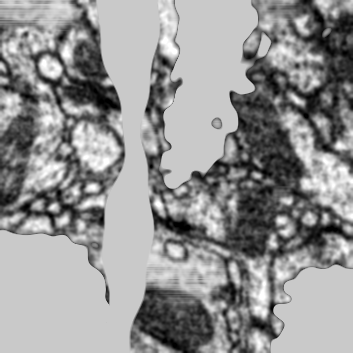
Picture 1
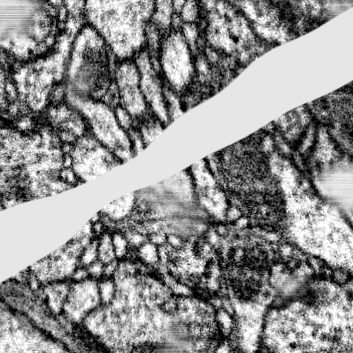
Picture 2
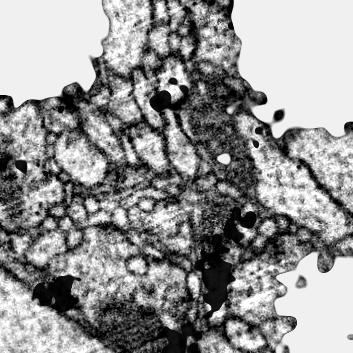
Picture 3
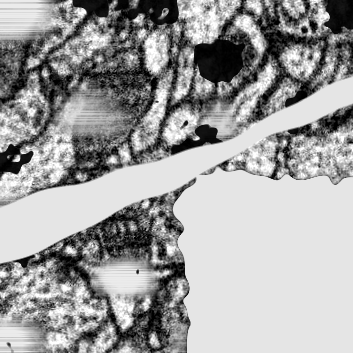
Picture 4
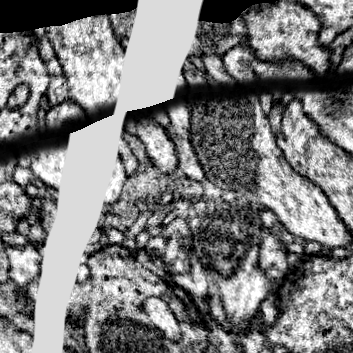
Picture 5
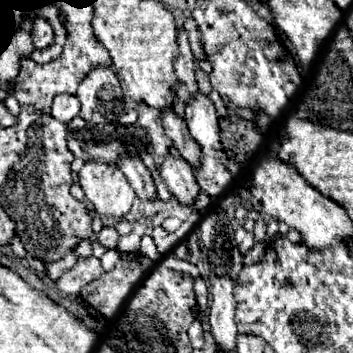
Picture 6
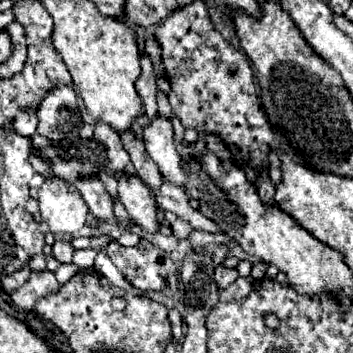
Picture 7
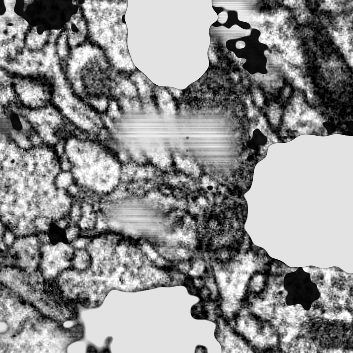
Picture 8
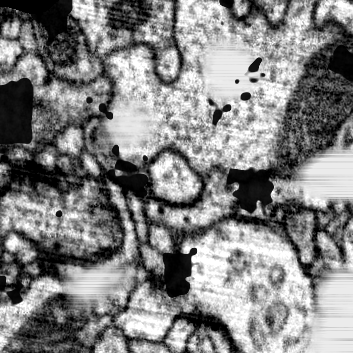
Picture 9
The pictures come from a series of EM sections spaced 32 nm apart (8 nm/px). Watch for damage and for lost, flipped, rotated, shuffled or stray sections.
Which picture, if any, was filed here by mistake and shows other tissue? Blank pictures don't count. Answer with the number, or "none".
9

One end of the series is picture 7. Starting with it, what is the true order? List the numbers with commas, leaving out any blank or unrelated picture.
7, 6, 1, 3, 2, 4, 8, 5

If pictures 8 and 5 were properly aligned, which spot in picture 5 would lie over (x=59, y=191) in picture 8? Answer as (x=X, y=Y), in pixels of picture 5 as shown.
(x=20, y=190)

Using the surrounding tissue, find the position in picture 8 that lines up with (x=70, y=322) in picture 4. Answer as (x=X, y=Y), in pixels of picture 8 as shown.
(x=283, y=316)

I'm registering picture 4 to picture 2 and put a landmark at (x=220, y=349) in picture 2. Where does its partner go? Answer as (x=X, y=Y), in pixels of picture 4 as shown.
(x=152, y=334)

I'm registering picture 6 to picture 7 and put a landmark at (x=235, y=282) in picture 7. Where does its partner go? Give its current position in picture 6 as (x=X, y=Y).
(x=253, y=246)

